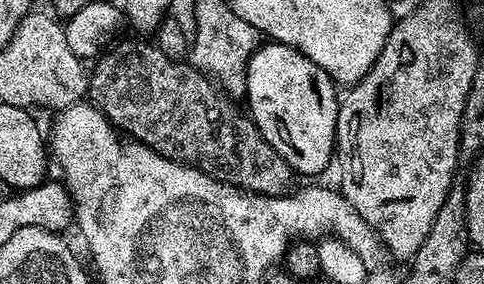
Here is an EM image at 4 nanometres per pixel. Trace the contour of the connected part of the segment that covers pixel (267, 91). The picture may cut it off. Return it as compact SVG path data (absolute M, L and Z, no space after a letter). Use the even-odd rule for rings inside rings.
M268 41L249 60L247 65L246 109L255 127L267 143L286 160L296 175L319 174L337 154L335 129L337 128L337 112L339 111L340 95L335 94L336 83L313 60L309 60L300 50L286 46L280 42Z

